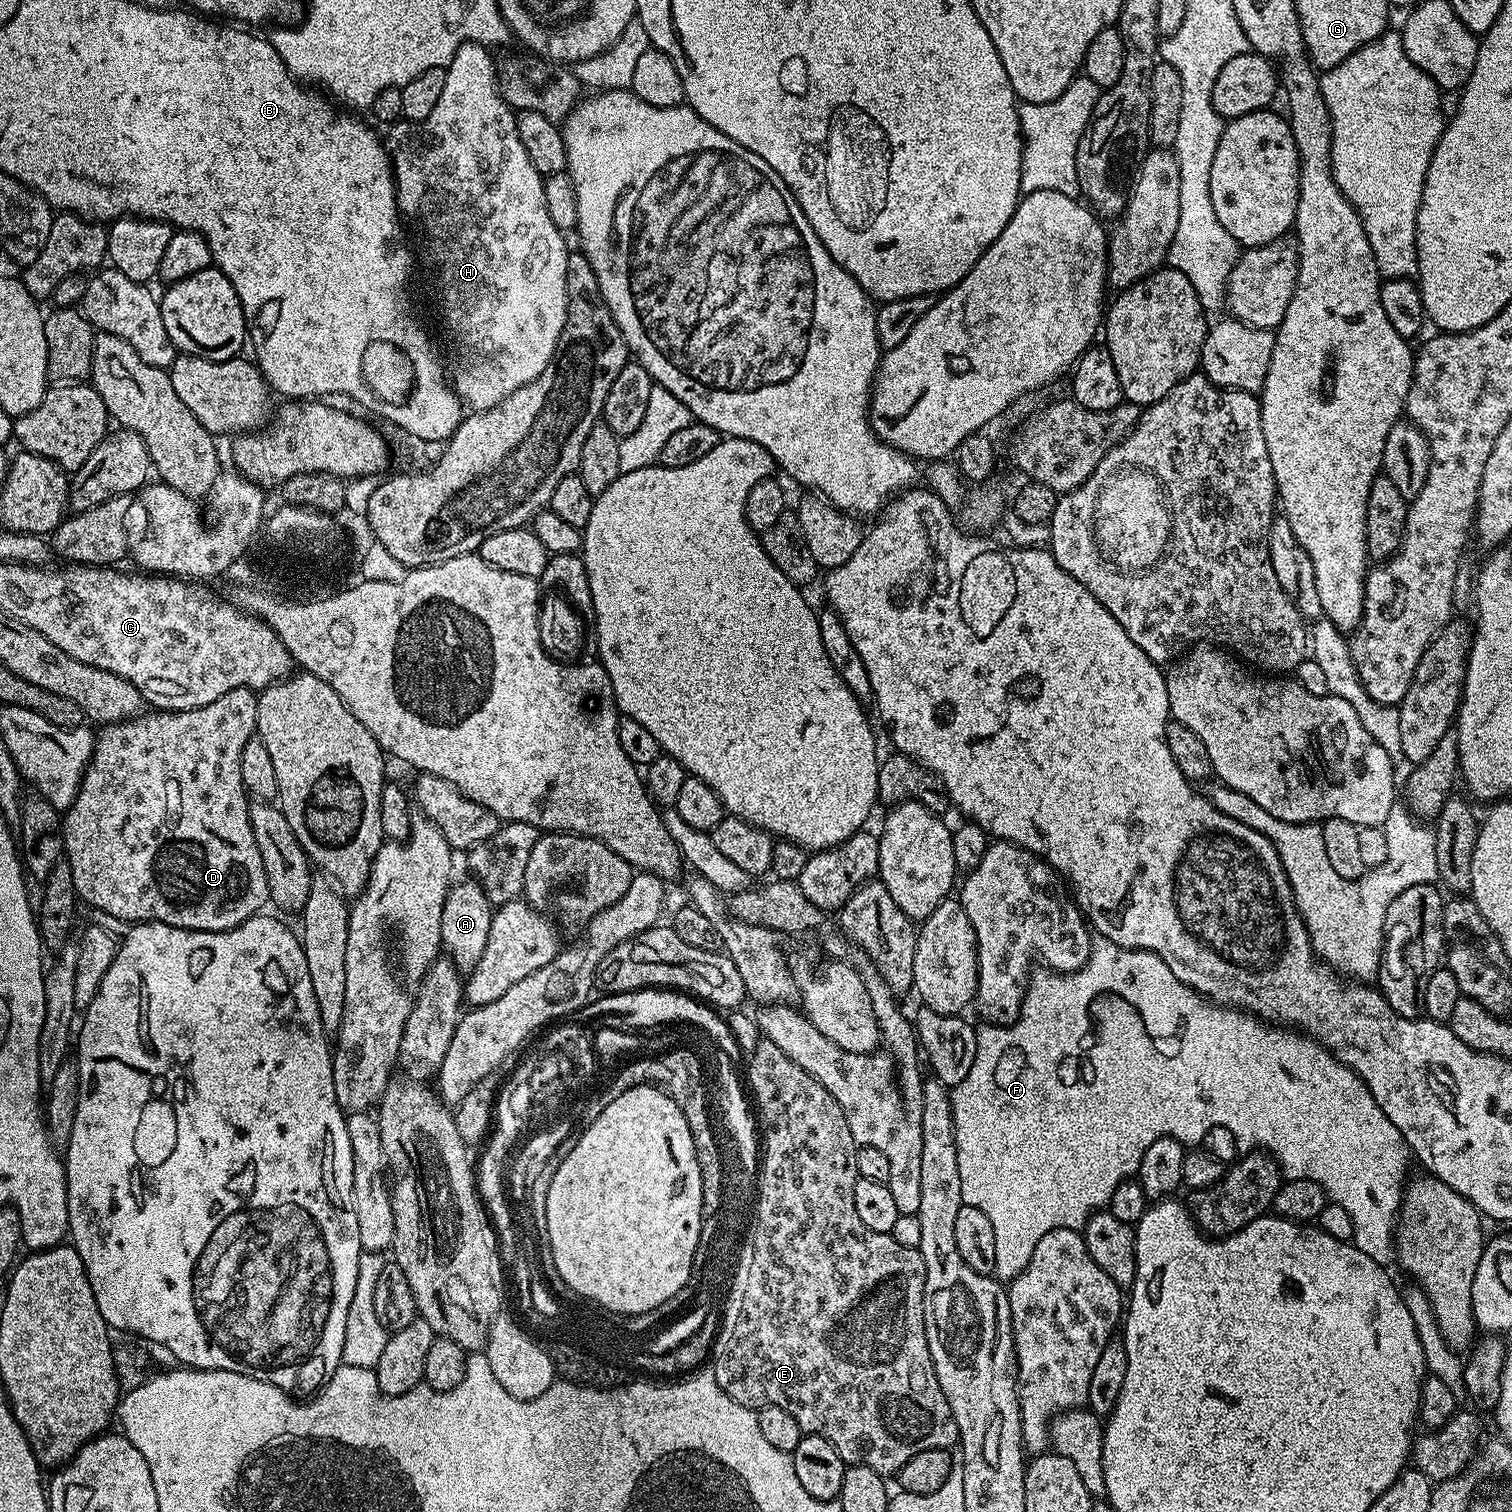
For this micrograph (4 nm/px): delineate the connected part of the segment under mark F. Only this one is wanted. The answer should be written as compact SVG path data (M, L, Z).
M1103 938L1093 943L1090 958L1075 972L1040 971L1044 972L1031 973L1020 1007L1020 1016L1013 1024L997 1026L985 1023L984 1029L977 1031L977 1053L974 1055L970 1074L951 1089L962 1198L965 1204L978 1206L978 1210L982 1210L986 1218L990 1218L990 1226L994 1226L995 1275L1001 1281L1011 1282L1018 1273L1026 1270L1034 1254L1034 1246L1038 1246L1042 1234L1050 1234L1050 1230L1055 1228L1083 1229L1084 1223L1093 1212L1107 1209L1119 1184L1133 1179L1140 1171L1142 1154L1146 1154L1146 1146L1150 1146L1150 1142L1158 1142L1158 1138L1169 1136L1185 1146L1192 1146L1198 1140L1196 1128L1207 1130L1214 1126L1226 1126L1226 1130L1234 1134L1236 1147L1241 1153L1263 1150L1273 1156L1287 1179L1318 1182L1331 1203L1343 1206L1350 1213L1350 1218L1354 1221L1351 1243L1362 1250L1362 1254L1374 1258L1374 1262L1385 1266L1393 1263L1394 1225L1400 1210L1400 1201L1404 1199L1406 1177L1409 1175L1408 1146L1398 1126L1394 1126L1394 1122L1390 1122L1390 1118L1382 1114L1382 1106L1374 1102L1360 1075L1336 1059L1319 1040L1313 1040L1284 1026L1269 1026L1265 1021L1241 1009L1215 1003L1190 986L1178 982L1178 978L1174 978L1174 970L1170 970L1170 966L1166 966L1166 962L1162 962L1158 954L1142 952L1138 948L1123 948Z

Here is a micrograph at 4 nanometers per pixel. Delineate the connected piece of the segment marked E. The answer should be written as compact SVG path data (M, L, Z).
M767 1038L761 1039L759 1048L751 1053L748 1064L748 1084L746 1080L746 1088L756 1099L754 1108L760 1111L760 1128L764 1131L764 1148L762 1144L762 1156L764 1152L764 1161L760 1160L758 1171L764 1175L764 1197L760 1200L760 1228L756 1228L756 1244L752 1244L752 1248L748 1248L748 1256L744 1256L744 1268L740 1268L740 1277L736 1280L736 1296L732 1296L732 1306L727 1309L726 1318L719 1321L718 1331L716 1334L716 1343L712 1346L712 1354L710 1357L710 1371L714 1374L714 1378L718 1382L718 1386L730 1398L734 1398L734 1402L738 1402L742 1406L759 1410L768 1404L770 1406L778 1406L781 1410L787 1410L790 1415L798 1421L798 1426L806 1434L821 1436L826 1438L826 1442L830 1442L830 1446L834 1446L834 1450L838 1450L838 1454L844 1459L845 1465L861 1464L870 1470L879 1472L881 1476L888 1478L890 1474L899 1473L902 1466L906 1466L906 1462L910 1462L910 1458L914 1458L914 1454L922 1454L922 1450L930 1450L931 1448L951 1449L959 1441L960 1431L954 1422L954 1414L950 1410L950 1402L946 1402L946 1394L942 1394L942 1386L938 1386L938 1378L934 1370L934 1362L930 1358L930 1346L926 1338L926 1330L924 1329L924 1279L926 1278L926 1266L919 1248L907 1248L906 1246L898 1246L898 1242L894 1242L891 1234L886 1232L875 1232L874 1230L866 1230L866 1226L862 1226L862 1218L858 1218L858 1210L854 1210L854 1186L858 1179L858 1166L856 1165L856 1150L858 1147L858 1136L850 1130L850 1126L844 1117L842 1106L838 1106L838 1102L830 1095L827 1090L818 1083L810 1074L806 1074L806 1070L802 1066L795 1064L790 1058L786 1058L786 1054L782 1054L782 1050L778 1050L778 1046L774 1046L774 1042Z

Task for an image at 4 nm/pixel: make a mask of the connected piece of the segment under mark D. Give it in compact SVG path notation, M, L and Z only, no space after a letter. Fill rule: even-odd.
M235 688L201 708L181 712L148 710L131 720L105 724L95 733L92 757L84 768L80 788L76 791L72 807L62 816L66 863L70 866L70 874L74 874L77 897L83 903L85 900L89 909L105 911L129 922L157 920L166 926L199 932L228 932L251 916L265 911L264 904L269 903L266 870L262 866L262 854L258 854L258 842L254 842L254 830L250 826L248 813L250 797L244 791L242 782L242 750L246 742L256 735L256 697L257 693L253 689Z

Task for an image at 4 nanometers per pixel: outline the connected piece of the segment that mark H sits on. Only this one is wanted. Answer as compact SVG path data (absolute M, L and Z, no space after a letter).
M462 42L453 60L448 63L446 86L442 86L442 95L438 97L438 103L434 105L430 118L419 122L397 122L387 129L388 140L386 136L386 147L392 162L392 179L396 182L396 206L400 209L401 217L405 221L412 220L413 226L424 239L424 268L432 275L436 304L440 307L452 340L455 356L454 366L450 368L450 383L461 401L467 407L468 404L472 407L469 409L473 413L496 408L506 397L514 394L514 390L534 382L534 378L542 374L557 348L568 313L566 258L570 250L564 244L564 233L558 230L558 226L554 226L554 218L550 218L550 210L546 210L544 177L540 175L534 162L530 162L526 146L522 146L522 138L518 138L517 113L502 98L500 81L496 79L497 61L492 60L491 54L493 53L481 44Z

